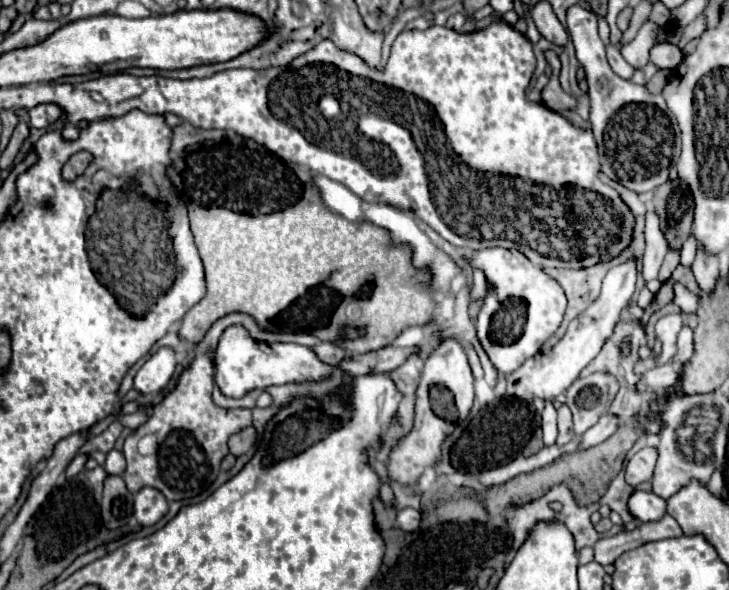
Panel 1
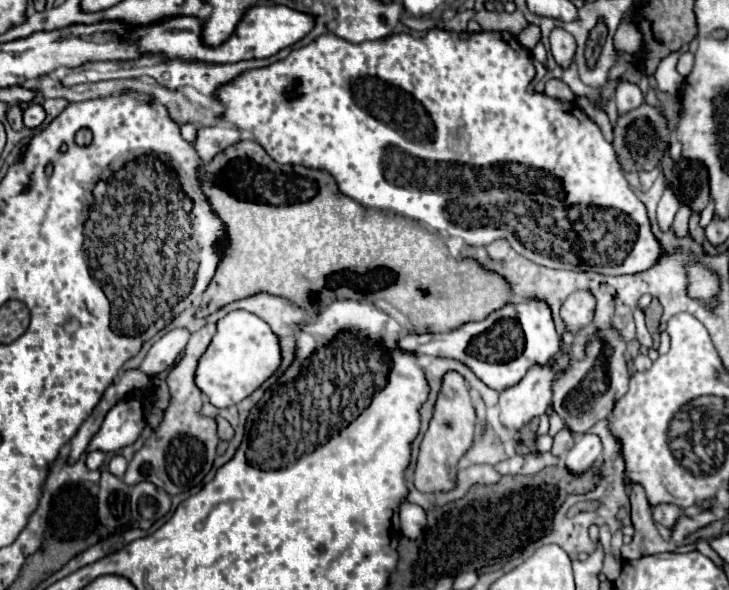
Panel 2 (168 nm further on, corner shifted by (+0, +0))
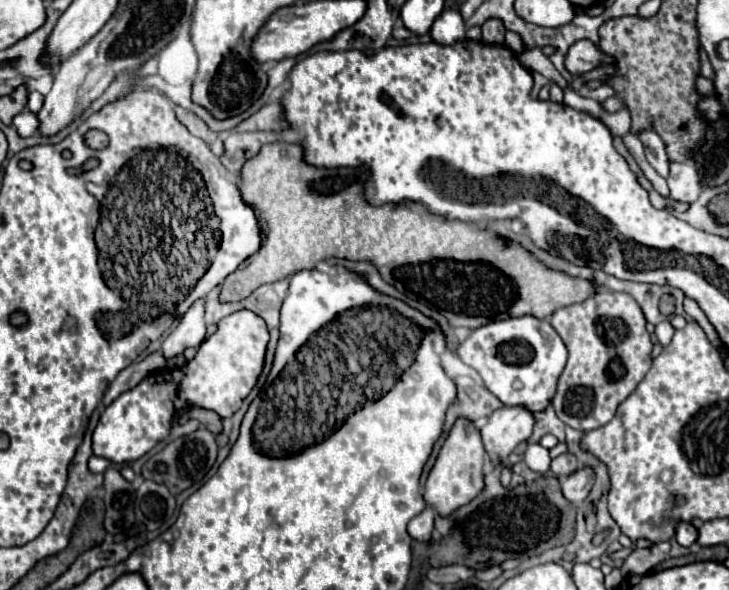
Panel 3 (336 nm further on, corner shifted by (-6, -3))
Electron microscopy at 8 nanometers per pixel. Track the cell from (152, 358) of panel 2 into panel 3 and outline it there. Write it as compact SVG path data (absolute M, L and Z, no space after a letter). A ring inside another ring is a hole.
M204 297L194 301L192 307L182 315L178 327L164 339L162 353L166 359L184 353L188 347L198 347L206 337L206 323L204 323Z

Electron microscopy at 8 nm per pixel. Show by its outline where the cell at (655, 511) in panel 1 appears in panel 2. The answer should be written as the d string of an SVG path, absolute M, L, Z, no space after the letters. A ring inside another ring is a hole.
M658 504L652 508L652 518L664 524L666 528L672 528L678 516L680 516L680 508L676 508L674 504Z

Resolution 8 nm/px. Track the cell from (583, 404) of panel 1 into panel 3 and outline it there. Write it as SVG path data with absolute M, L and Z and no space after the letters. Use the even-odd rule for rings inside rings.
M600 291L582 303L558 309L550 325L568 349L568 363L552 399L558 419L578 431L606 425L652 365L652 341L642 309L626 293Z

